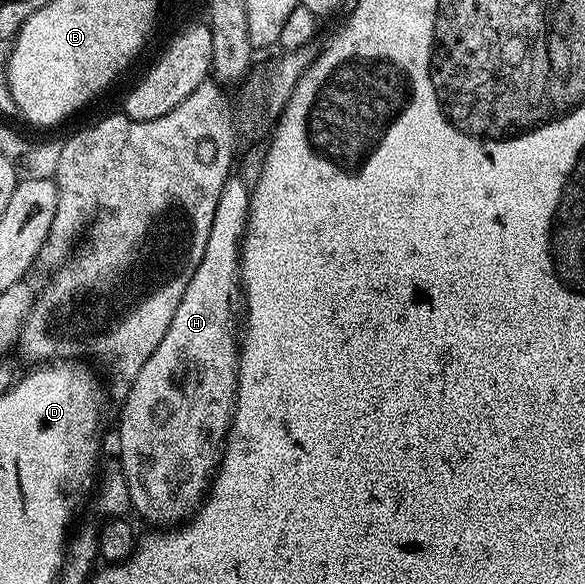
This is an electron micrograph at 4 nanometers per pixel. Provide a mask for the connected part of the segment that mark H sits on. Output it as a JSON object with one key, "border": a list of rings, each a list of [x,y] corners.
{"border":[[[230,176],[226,180],[226,184],[222,188],[222,194],[218,196],[218,206],[214,208],[214,224],[210,224],[210,237],[206,239],[206,250],[202,252],[202,260],[198,264],[198,268],[194,268],[194,276],[190,276],[190,284],[186,284],[186,292],[182,292],[182,300],[178,300],[178,308],[174,311],[174,320],[170,320],[170,328],[166,328],[166,336],[162,336],[162,344],[158,344],[158,348],[154,348],[154,352],[150,356],[150,360],[146,360],[146,364],[142,364],[142,372],[138,372],[138,376],[134,380],[134,384],[130,388],[130,392],[122,399],[124,406],[120,410],[120,451],[118,457],[120,460],[120,467],[124,473],[124,479],[128,485],[128,501],[131,509],[136,509],[136,514],[140,518],[145,518],[149,522],[149,527],[152,528],[175,528],[188,521],[197,510],[200,509],[201,502],[204,501],[208,487],[212,484],[212,479],[216,476],[216,468],[220,464],[220,456],[224,452],[224,443],[228,440],[228,429],[232,427],[232,413],[236,407],[236,363],[238,361],[238,295],[241,293],[242,287],[240,285],[240,244],[244,241],[244,230],[248,227],[248,199],[250,197],[249,183],[244,183],[242,179],[237,176]]]}

